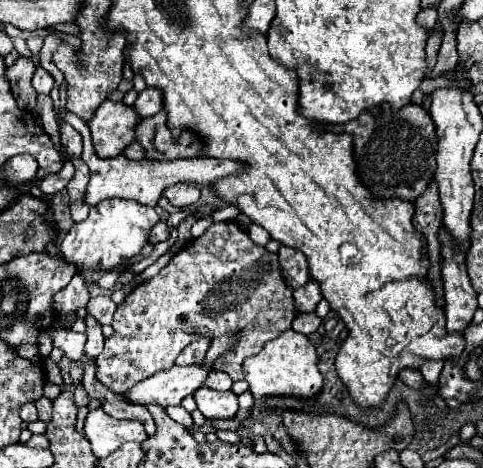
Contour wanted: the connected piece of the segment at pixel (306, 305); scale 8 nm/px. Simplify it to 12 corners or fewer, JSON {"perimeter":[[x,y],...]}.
{"perimeter":[[314,281],[294,291],[296,313],[312,313],[322,295]]}

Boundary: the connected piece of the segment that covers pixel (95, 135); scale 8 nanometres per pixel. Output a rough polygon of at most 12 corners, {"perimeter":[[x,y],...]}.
{"perimeter":[[102,101],[86,123],[98,157],[112,159],[134,141],[138,115]]}

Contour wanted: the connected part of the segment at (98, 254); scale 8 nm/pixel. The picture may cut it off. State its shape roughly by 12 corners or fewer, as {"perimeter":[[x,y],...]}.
{"perimeter":[[110,199],[66,233],[82,269],[116,269],[146,245],[154,207]]}

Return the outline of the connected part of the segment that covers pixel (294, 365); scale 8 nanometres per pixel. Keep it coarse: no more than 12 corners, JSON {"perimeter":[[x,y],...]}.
{"perimeter":[[292,329],[244,361],[254,399],[318,399],[316,349]]}

